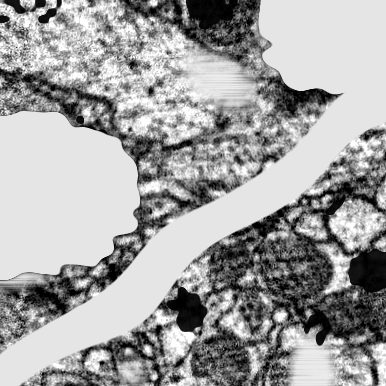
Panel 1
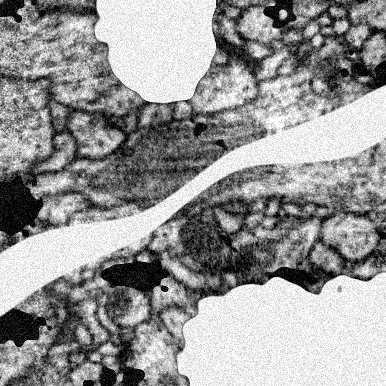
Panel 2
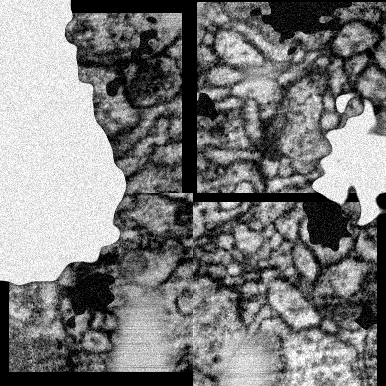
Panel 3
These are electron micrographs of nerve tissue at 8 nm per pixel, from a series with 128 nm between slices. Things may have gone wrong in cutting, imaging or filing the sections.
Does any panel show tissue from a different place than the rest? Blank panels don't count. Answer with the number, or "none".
none

